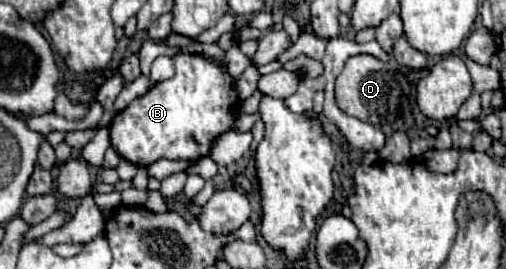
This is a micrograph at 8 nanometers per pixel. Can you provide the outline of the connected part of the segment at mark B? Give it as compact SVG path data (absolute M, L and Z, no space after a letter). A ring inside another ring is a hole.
M177 54L173 62L173 78L151 86L111 122L111 146L137 166L149 166L159 158L199 160L209 154L211 142L219 134L233 128L239 116L239 96L223 66L201 54Z

